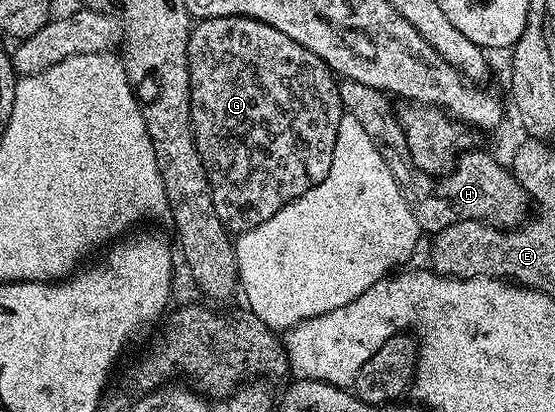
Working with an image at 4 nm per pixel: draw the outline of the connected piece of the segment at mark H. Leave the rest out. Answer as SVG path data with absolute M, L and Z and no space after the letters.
M345 80L340 85L341 107L355 122L367 130L374 144L379 148L382 159L389 166L389 174L397 179L397 185L405 193L413 207L415 222L422 233L436 234L449 224L460 220L479 220L493 224L496 228L513 230L530 215L531 201L508 167L505 168L493 156L478 150L466 150L457 158L456 165L448 176L431 178L426 172L413 167L408 155L407 138L401 125L397 122L397 114L390 97L377 88L363 86L354 80Z

